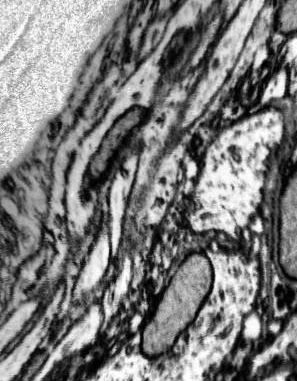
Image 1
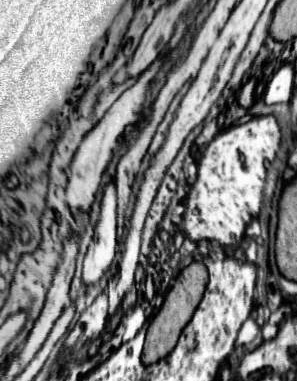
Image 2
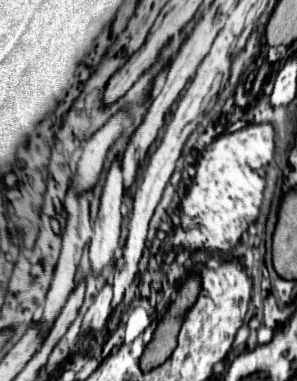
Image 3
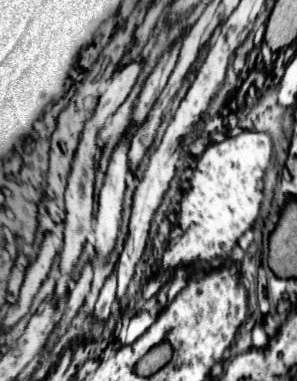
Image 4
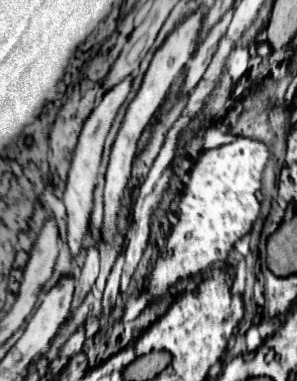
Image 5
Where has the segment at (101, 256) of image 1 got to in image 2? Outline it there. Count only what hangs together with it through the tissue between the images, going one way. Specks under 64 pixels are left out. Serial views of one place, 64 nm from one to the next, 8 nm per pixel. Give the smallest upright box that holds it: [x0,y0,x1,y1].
[82,180,118,284]

